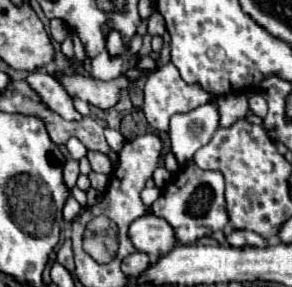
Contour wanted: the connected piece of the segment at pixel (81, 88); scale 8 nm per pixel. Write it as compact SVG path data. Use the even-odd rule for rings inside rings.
M55 73L53 77L61 83L61 87L71 97L79 97L101 109L111 109L117 103L119 93L127 87L125 77L117 77L115 81L99 81L99 79L83 77L77 73L73 73L73 75Z

